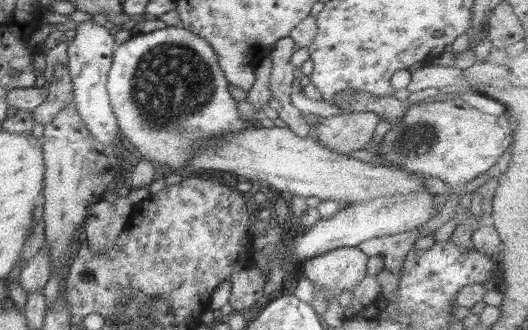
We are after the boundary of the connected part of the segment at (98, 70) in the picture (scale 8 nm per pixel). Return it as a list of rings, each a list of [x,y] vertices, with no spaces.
[[[88,19],[74,30],[75,38],[72,43],[68,43],[67,49],[68,68],[73,84],[73,103],[92,137],[101,145],[114,145],[121,131],[106,88],[113,55],[118,49],[113,39],[114,28],[109,25],[98,25],[93,19]]]

